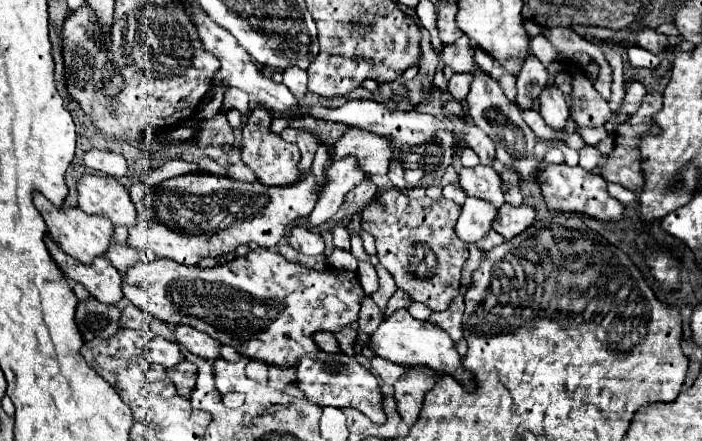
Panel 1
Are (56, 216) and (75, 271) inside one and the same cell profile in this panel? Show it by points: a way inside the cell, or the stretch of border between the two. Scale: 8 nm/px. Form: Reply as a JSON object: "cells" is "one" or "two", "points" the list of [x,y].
{"cells":"two","points":[[48,232],[52,241],[65,254],[81,261],[81,264],[92,264],[95,258],[105,256]]}

